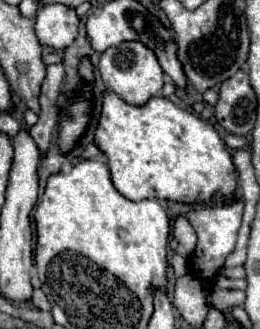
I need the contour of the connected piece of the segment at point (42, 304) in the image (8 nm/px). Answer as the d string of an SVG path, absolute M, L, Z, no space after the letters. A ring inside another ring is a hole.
M34 289L30 301L40 310L50 311L51 305L41 289Z

